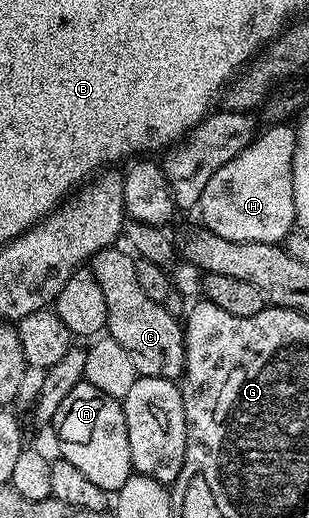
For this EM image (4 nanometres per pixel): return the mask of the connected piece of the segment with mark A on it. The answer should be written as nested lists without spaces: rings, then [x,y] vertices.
[[[85,381],[77,383],[68,397],[64,397],[53,427],[58,438],[57,454],[72,461],[84,477],[91,479],[92,485],[100,485],[100,489],[117,493],[124,481],[128,481],[134,466],[132,449],[128,449],[128,425],[124,421],[124,409],[119,400],[108,393],[100,393],[96,385]]]

